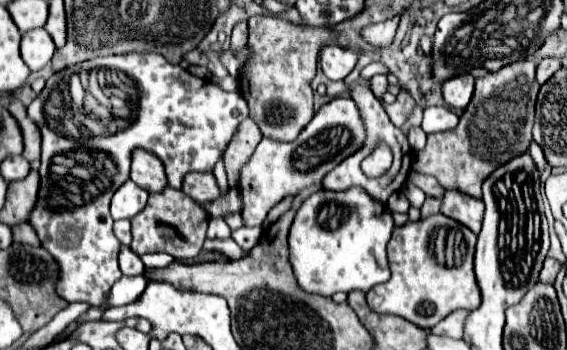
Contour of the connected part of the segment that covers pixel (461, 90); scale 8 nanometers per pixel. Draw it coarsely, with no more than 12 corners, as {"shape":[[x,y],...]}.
{"shape":[[469,73],[443,83],[443,99],[449,107],[465,109],[473,95]]}

